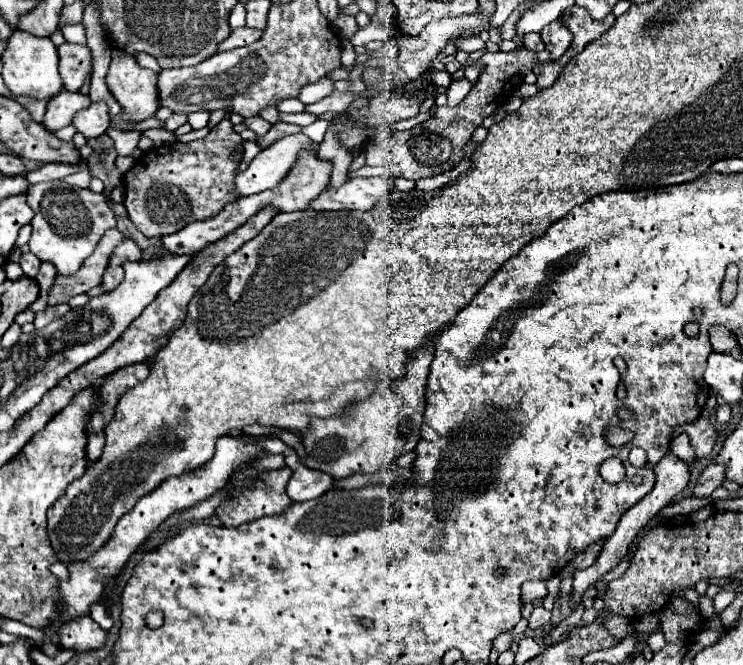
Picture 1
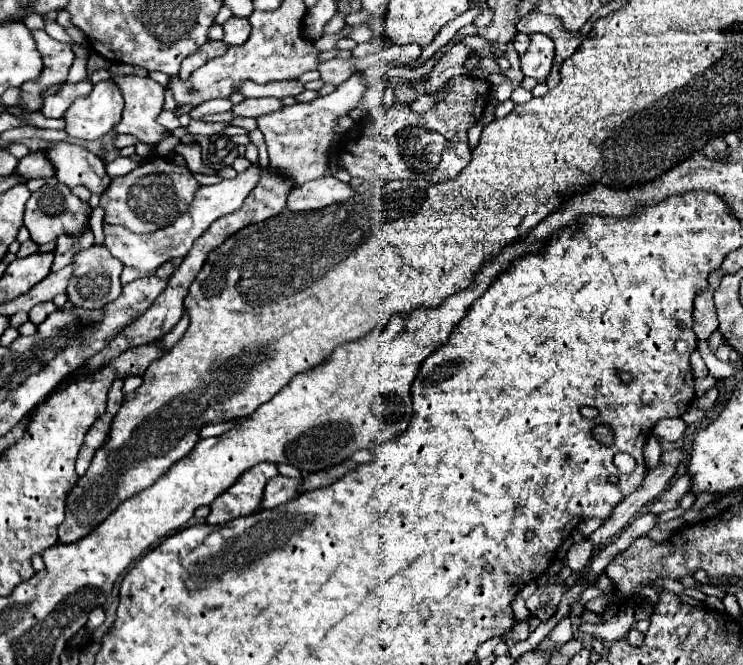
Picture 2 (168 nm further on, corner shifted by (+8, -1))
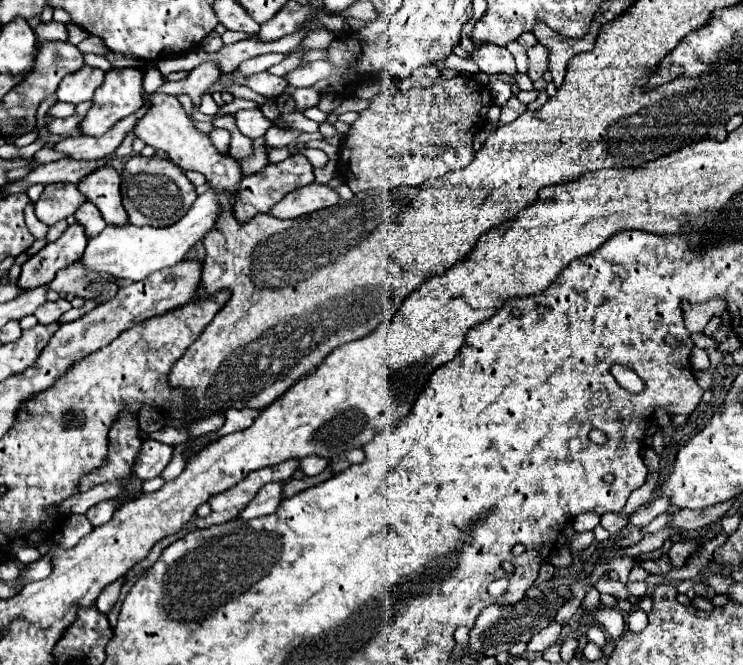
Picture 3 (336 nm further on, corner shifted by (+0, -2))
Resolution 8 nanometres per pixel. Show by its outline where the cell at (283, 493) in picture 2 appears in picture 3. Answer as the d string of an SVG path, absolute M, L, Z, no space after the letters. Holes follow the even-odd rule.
M276 482L276 484L266 484L264 488L260 488L260 492L238 514L238 518L252 520L252 518L260 518L260 516L268 516L270 512L276 512L276 508L282 502L282 486L284 482Z

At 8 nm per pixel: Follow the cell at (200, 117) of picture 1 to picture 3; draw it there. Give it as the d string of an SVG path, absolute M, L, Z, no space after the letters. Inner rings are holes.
M258 108L236 112L236 122L240 124L240 132L248 138L260 138L272 126L272 122L268 122Z

